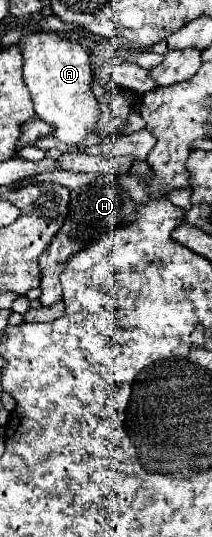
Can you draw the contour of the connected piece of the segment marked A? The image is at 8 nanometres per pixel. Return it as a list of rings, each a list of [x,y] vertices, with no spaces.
[[[52,31],[26,33],[16,45],[24,57],[24,83],[32,93],[36,115],[52,125],[56,139],[78,145],[100,119],[100,109],[90,89],[92,69],[88,53],[78,41]]]

